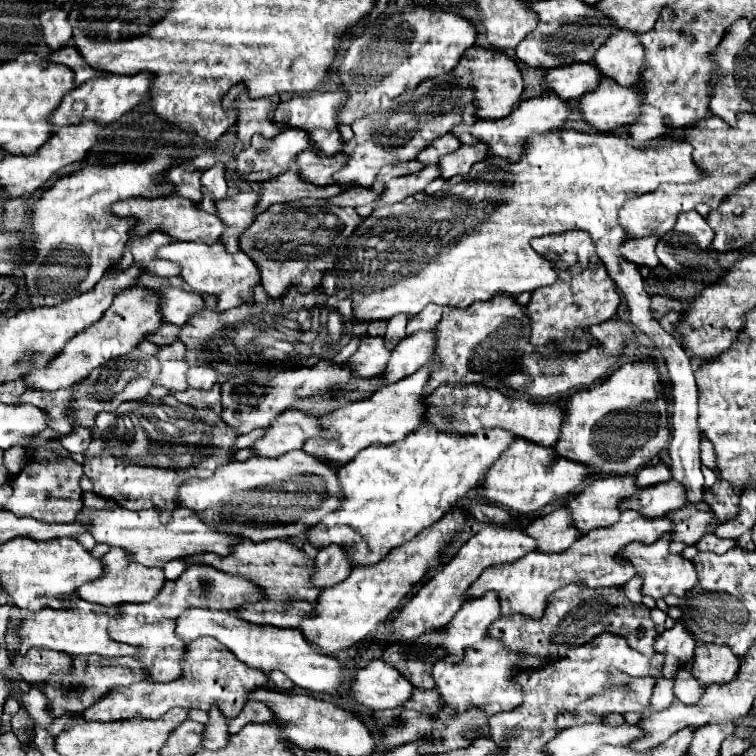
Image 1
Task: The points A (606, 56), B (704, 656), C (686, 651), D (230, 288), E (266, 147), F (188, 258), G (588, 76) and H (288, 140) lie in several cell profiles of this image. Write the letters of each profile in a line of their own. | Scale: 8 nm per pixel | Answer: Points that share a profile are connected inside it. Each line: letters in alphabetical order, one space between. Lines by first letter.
A
B
C
D F
E H
G

